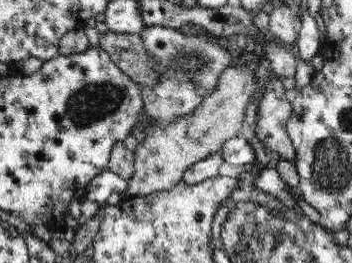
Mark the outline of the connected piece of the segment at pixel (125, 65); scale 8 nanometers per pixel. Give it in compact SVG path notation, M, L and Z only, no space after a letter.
M111 31L99 34L98 47L103 48L113 63L138 83L139 87L153 87L157 83L157 75L154 75L148 55L144 53L141 36Z

